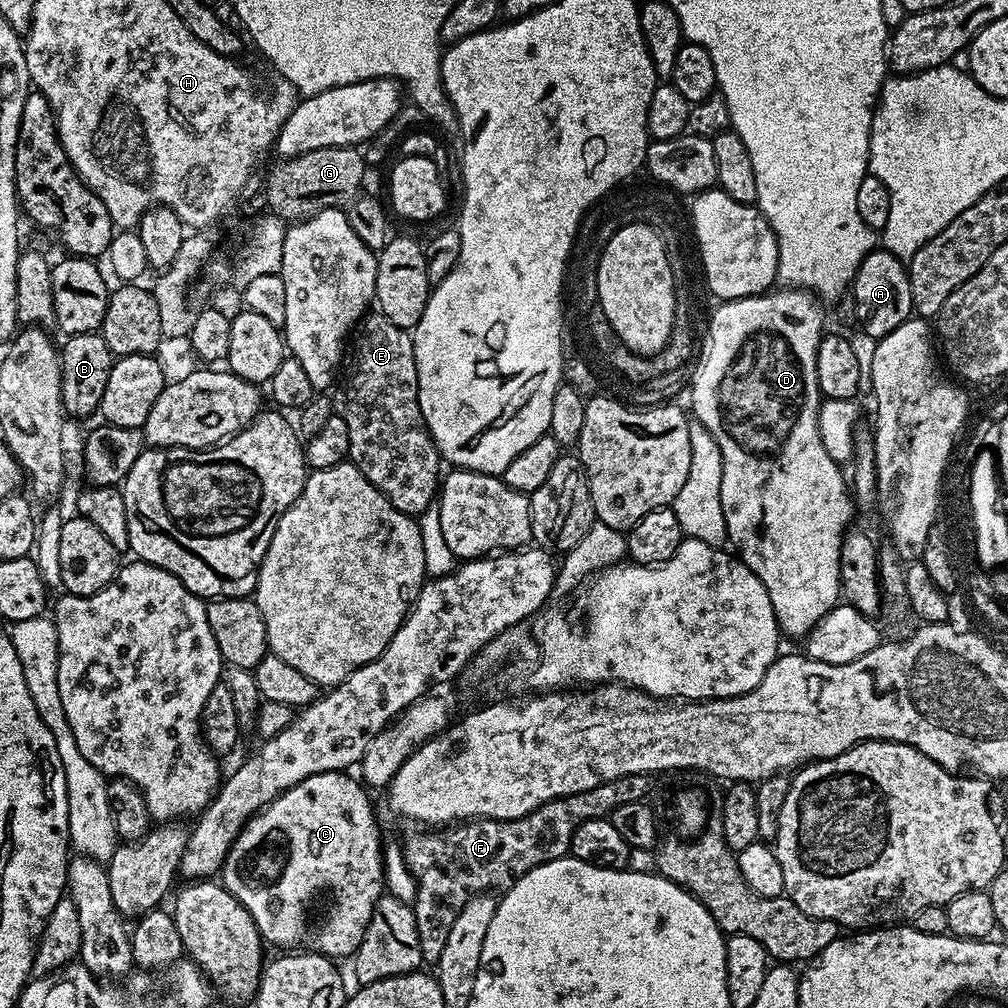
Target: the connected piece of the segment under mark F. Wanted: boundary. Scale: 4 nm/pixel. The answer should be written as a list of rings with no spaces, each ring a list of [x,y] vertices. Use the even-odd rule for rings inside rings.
[[[648,776],[618,778],[609,784],[598,786],[593,792],[580,792],[577,796],[563,796],[560,800],[546,802],[538,810],[517,820],[469,820],[457,823],[447,830],[416,830],[420,832],[414,833],[405,844],[402,844],[402,851],[406,866],[412,871],[412,877],[416,879],[416,894],[411,907],[417,922],[423,963],[428,966],[438,964],[450,928],[470,898],[496,890],[492,888],[507,890],[512,887],[515,880],[522,878],[530,870],[551,860],[567,857],[572,847],[574,830],[583,820],[604,818],[618,806],[635,800],[643,801],[648,782],[650,782]]]

